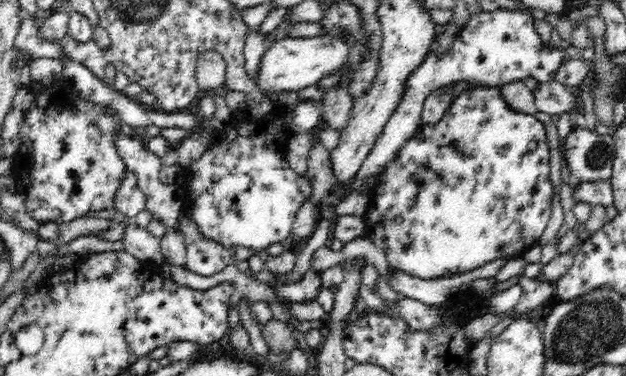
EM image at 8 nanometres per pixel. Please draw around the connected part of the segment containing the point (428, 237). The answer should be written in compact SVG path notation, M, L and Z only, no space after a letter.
M483 86L469 87L461 92L453 99L442 118L435 124L423 124L416 135L397 150L397 155L385 165L381 173L375 176L376 183L371 188L368 206L362 216L365 222L365 235L373 241L375 247L386 253L391 268L421 279L447 278L455 274L469 273L497 258L523 257L526 251L538 243L551 215L553 184L549 180L549 145L545 127L541 122L533 115L519 113L509 107L502 98L499 87Z

